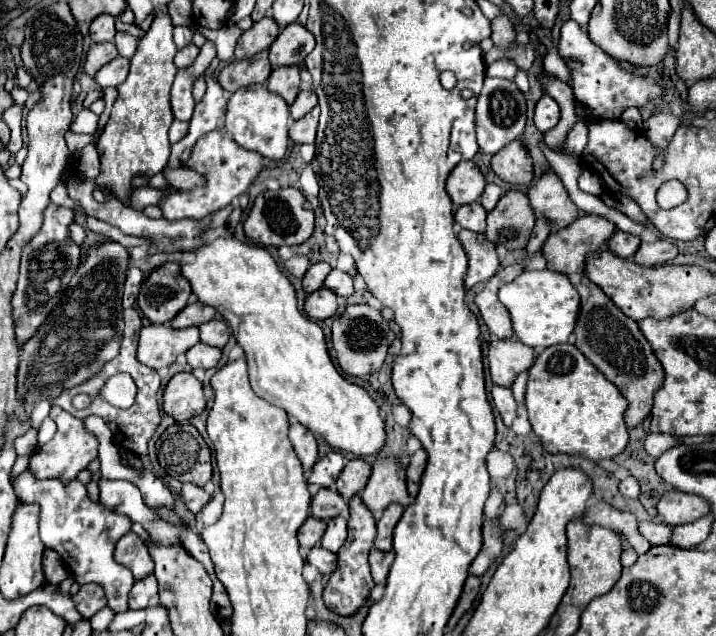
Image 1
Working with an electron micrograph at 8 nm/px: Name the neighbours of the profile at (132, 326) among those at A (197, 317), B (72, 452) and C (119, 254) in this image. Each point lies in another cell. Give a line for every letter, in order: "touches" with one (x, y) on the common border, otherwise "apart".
A: apart
B: touches (68, 411)
C: touches (104, 364)

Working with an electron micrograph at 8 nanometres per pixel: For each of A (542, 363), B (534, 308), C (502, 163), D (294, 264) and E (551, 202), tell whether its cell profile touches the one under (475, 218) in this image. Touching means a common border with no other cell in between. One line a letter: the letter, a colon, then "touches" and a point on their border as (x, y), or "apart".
A: apart
B: apart
C: apart
D: apart
E: apart

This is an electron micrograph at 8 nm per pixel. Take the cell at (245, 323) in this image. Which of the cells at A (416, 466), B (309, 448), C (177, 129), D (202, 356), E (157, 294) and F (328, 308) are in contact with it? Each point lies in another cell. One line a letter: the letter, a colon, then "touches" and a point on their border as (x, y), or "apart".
A: apart
B: touches (304, 427)
C: apart
D: apart
E: touches (186, 279)
F: touches (308, 316)

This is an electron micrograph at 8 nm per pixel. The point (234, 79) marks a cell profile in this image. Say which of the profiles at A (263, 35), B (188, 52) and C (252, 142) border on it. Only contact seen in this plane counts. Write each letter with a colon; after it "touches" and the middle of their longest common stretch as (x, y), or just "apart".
A: touches (250, 57)
B: apart
C: touches (246, 86)

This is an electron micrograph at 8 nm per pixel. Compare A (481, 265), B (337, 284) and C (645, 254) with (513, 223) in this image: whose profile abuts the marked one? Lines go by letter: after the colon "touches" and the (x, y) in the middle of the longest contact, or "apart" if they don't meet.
A: touches (489, 239)
B: apart
C: apart

